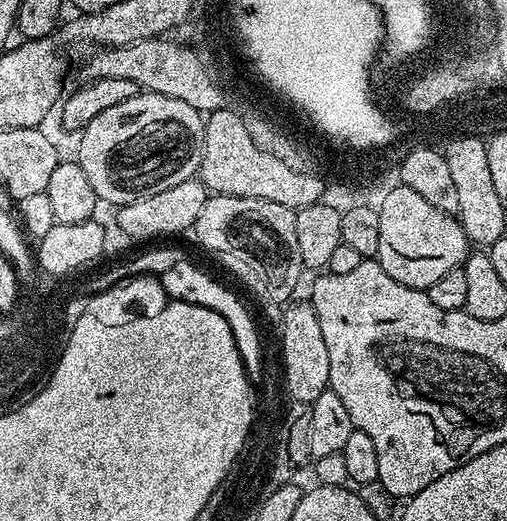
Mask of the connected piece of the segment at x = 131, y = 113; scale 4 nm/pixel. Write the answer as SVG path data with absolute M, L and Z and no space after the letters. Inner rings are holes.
M141 92L130 100L122 100L122 104L114 104L114 108L106 108L106 112L98 112L94 120L84 125L78 134L78 161L82 172L86 172L86 177L90 179L97 199L101 203L113 202L113 207L119 208L127 202L166 192L166 188L174 188L174 184L182 184L182 180L193 177L199 171L202 160L204 123L201 111L190 108L190 104L185 104L183 100Z

